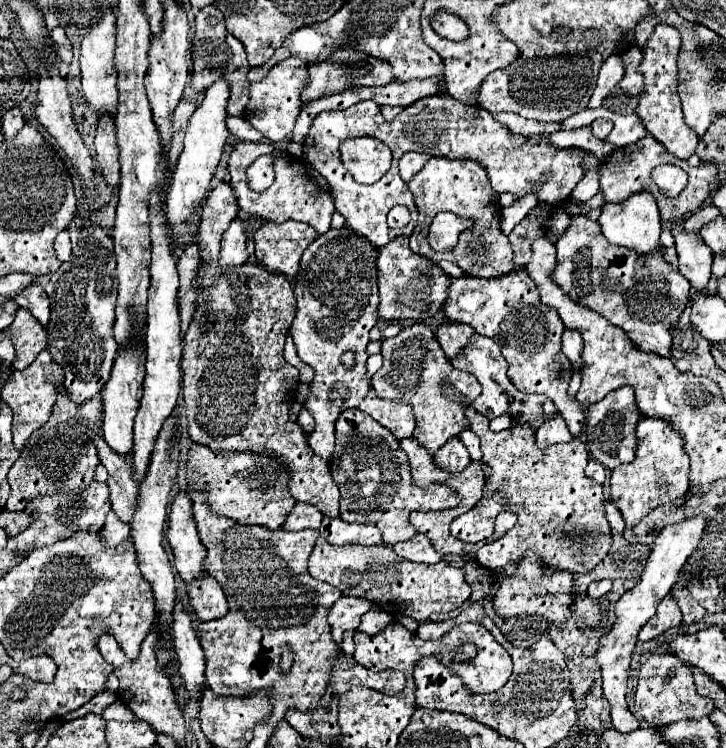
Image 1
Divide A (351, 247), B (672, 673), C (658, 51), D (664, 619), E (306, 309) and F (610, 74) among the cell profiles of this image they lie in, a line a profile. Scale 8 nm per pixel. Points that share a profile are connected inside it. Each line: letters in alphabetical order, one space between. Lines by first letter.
A E
B
C
D
F

